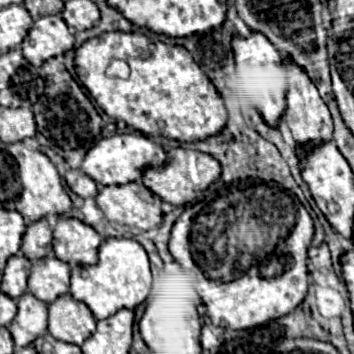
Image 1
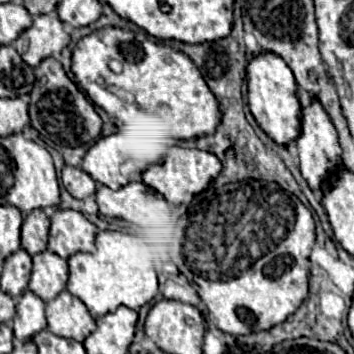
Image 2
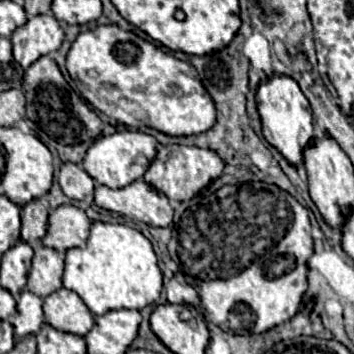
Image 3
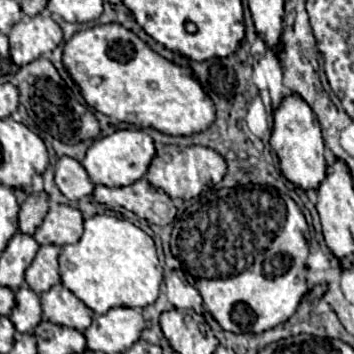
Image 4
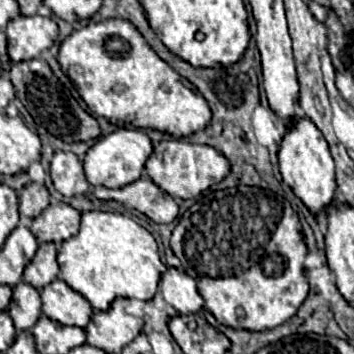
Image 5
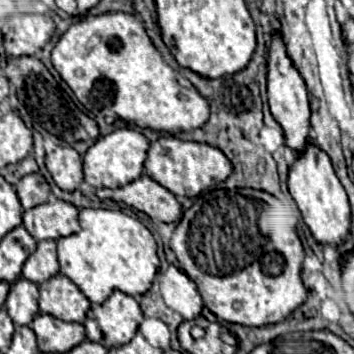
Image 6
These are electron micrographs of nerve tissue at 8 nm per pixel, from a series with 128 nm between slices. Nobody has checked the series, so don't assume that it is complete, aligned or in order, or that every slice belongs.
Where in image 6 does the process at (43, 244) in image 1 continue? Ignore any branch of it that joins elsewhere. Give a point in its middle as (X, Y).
(33, 190)

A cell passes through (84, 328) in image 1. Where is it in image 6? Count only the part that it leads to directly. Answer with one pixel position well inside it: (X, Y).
(59, 297)

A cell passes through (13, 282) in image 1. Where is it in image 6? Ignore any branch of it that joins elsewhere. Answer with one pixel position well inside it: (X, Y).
(11, 253)

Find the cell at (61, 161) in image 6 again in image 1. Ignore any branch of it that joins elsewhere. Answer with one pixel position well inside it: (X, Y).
(82, 185)

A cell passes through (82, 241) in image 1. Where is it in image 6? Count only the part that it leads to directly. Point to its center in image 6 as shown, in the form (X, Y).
(56, 219)

